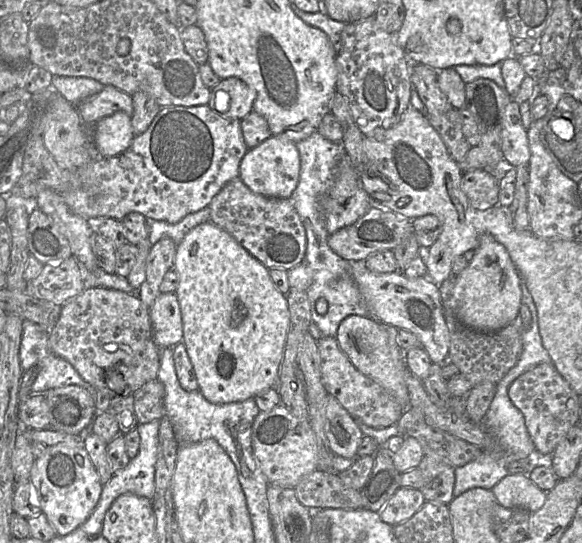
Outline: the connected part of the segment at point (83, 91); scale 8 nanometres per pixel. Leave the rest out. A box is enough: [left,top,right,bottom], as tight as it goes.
[52,75,104,106]

